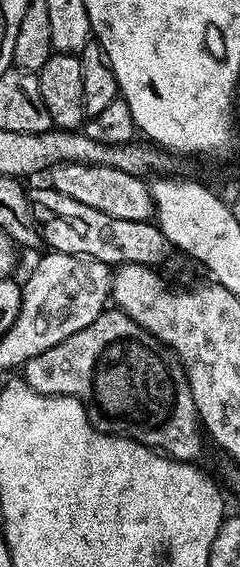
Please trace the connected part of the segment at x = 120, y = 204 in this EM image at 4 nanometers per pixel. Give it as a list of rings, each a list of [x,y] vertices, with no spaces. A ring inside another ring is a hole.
[[[63,162],[60,166],[52,167],[50,177],[53,190],[62,192],[62,196],[71,196],[89,208],[98,208],[98,212],[106,212],[106,216],[118,216],[118,220],[139,222],[149,221],[153,217],[154,207],[149,183],[138,176],[130,176],[130,172],[118,172],[118,168],[94,164]]]

